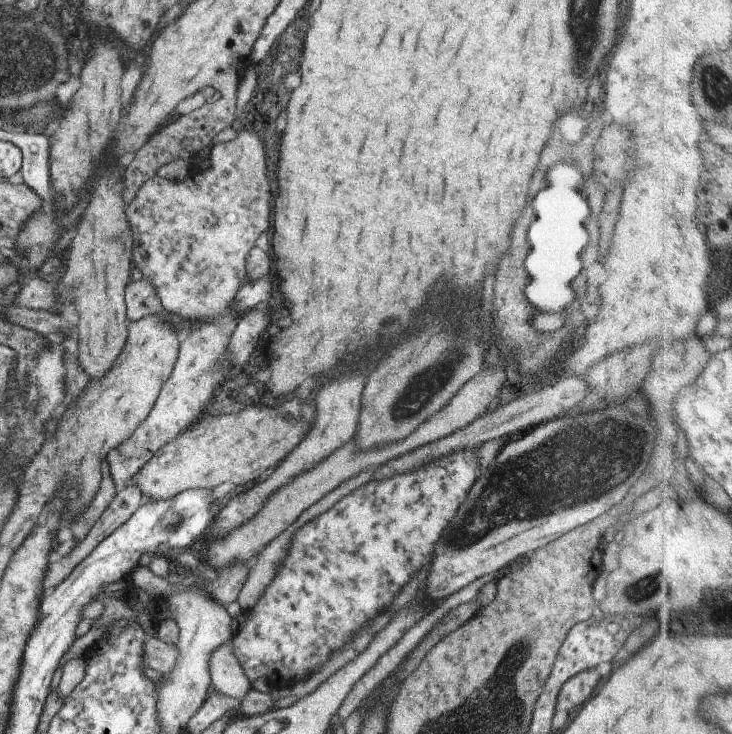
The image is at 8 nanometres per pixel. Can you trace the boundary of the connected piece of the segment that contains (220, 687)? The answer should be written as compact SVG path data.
M231 639L209 654L209 675L213 689L228 697L242 700L251 688L231 650Z

